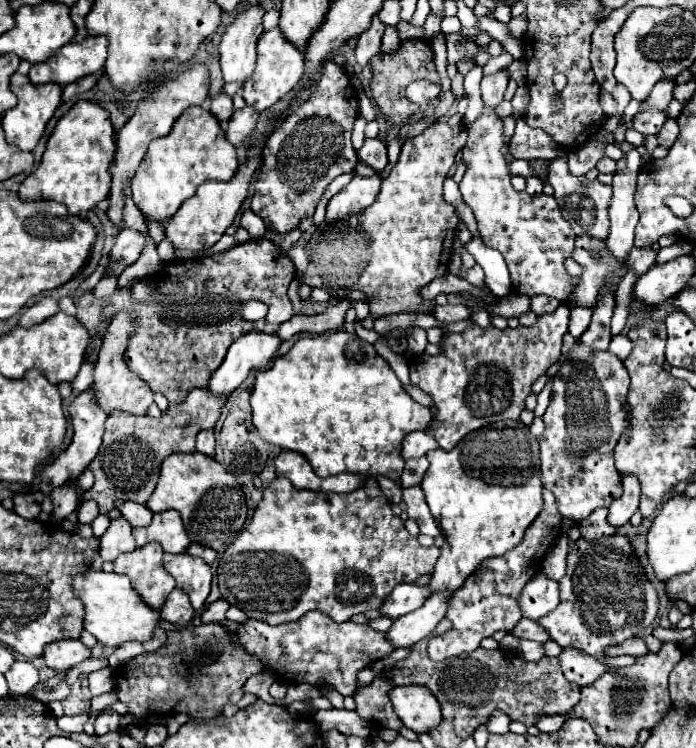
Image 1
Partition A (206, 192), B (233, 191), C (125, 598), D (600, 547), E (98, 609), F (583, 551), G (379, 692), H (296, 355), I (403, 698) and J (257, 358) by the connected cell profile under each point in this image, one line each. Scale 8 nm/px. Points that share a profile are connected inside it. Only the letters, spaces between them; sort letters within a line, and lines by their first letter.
A B
C E
D F
G
H
I
J

